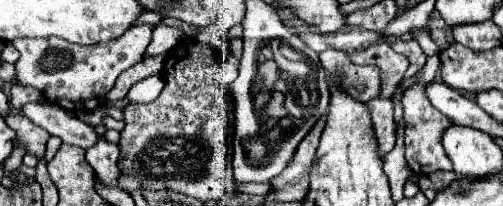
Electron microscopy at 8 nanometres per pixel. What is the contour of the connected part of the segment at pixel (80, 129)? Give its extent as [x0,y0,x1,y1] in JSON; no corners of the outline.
[23,104,101,148]

